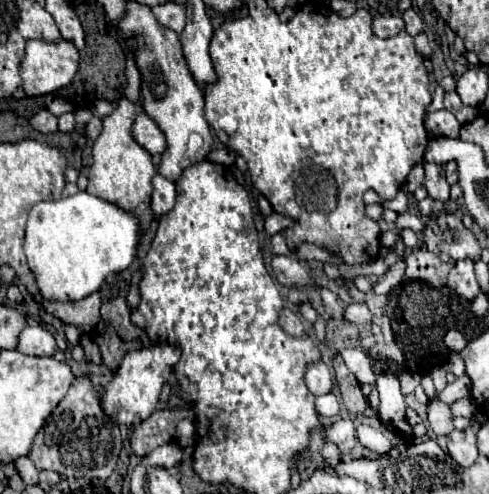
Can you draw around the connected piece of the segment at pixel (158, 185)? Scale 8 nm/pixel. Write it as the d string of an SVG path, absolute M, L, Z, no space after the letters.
M161 174L153 176L153 194L151 194L151 208L157 216L169 212L175 206L175 182L163 178Z

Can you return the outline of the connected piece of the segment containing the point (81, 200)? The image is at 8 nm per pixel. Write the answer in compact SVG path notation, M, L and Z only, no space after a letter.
M77 192L75 196L67 196L53 202L37 202L27 218L25 228L25 254L29 260L29 268L37 280L39 294L49 300L81 300L99 290L107 276L125 270L135 254L139 244L139 222L135 216L123 212L119 206L93 198L89 192Z

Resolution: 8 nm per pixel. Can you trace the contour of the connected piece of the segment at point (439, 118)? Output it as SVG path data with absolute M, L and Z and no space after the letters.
M437 110L437 112L427 114L425 124L427 124L427 130L429 130L431 136L457 138L459 136L459 128L461 128L457 118L449 110Z

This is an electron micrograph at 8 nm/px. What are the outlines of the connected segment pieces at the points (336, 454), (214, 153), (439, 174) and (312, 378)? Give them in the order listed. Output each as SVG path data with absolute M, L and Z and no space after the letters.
M325 444L321 454L323 454L323 464L329 466L329 468L333 468L341 462L341 450L335 444Z
M211 150L207 156L211 162L223 164L223 166L231 166L235 162L235 156L229 150Z
M425 162L425 188L433 200L443 200L443 202L449 200L449 184L439 164Z
M317 362L317 364L311 364L307 368L307 374L305 374L305 384L307 388L313 392L313 394L327 394L327 392L333 392L333 386L335 386L335 380L331 380L331 370L325 362Z

